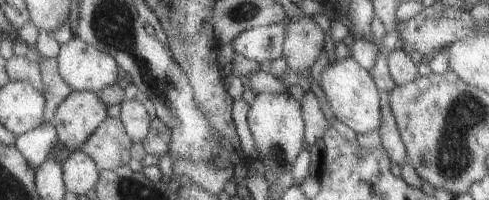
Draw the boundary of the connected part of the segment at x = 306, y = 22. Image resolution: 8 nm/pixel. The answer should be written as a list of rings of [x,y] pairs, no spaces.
[[[311,16],[293,18],[285,35],[284,59],[287,69],[303,73],[315,65],[325,47],[325,32]]]

